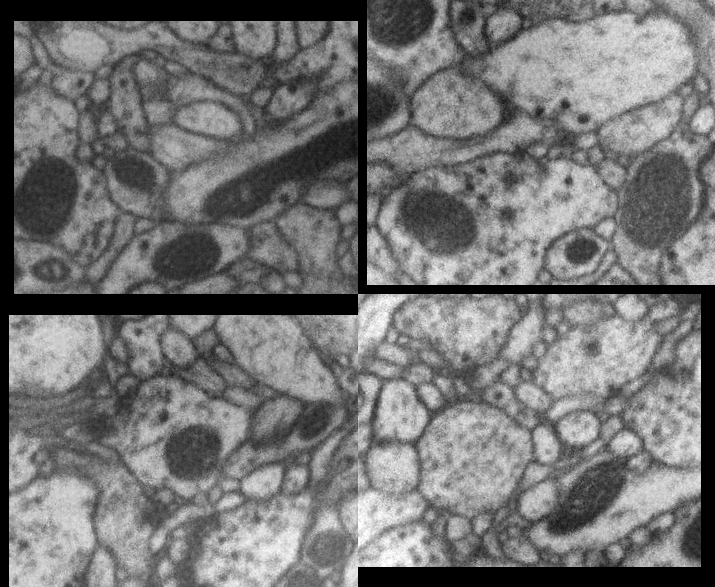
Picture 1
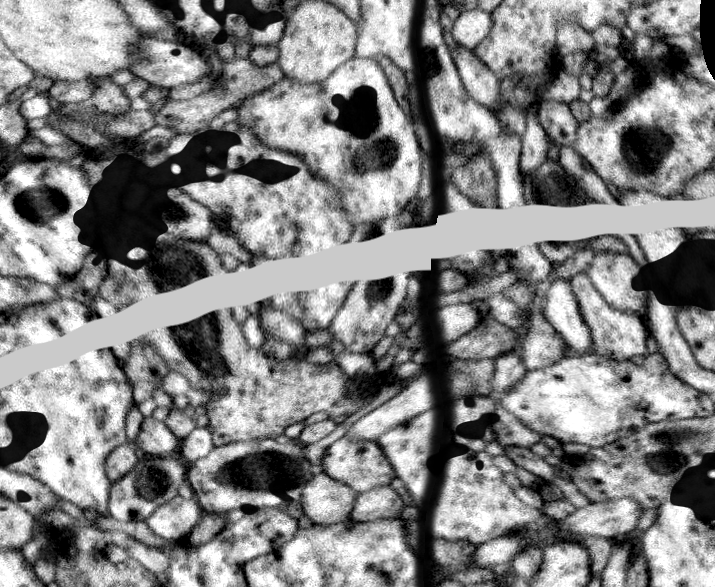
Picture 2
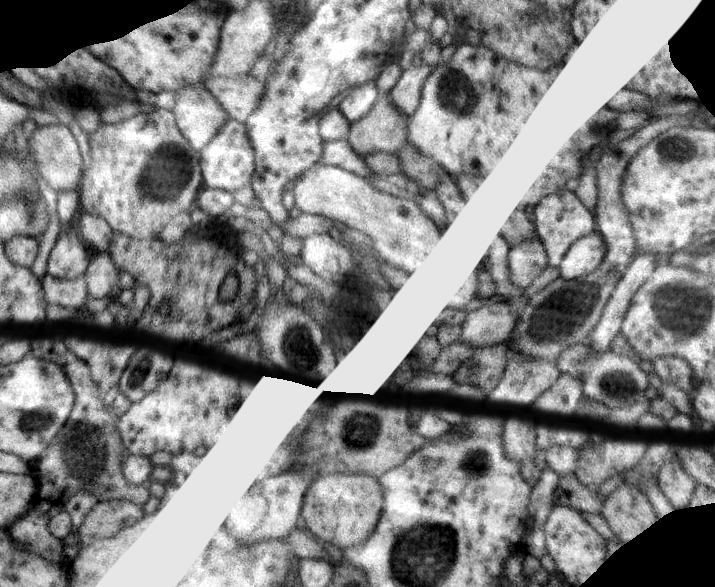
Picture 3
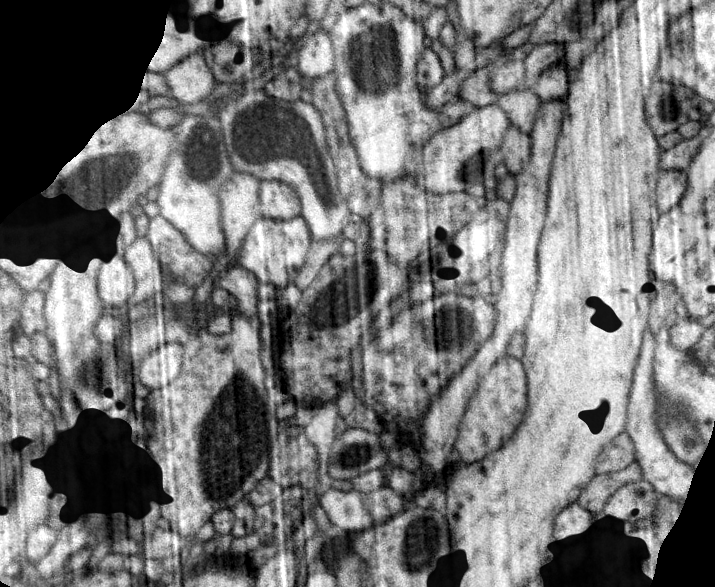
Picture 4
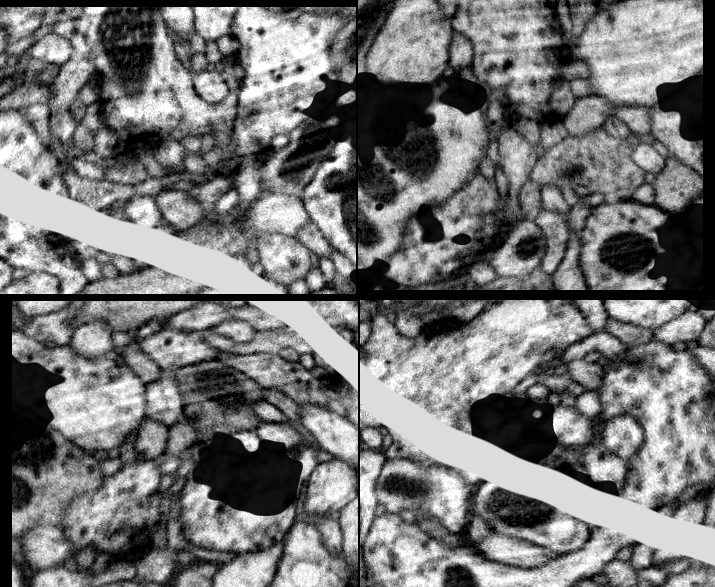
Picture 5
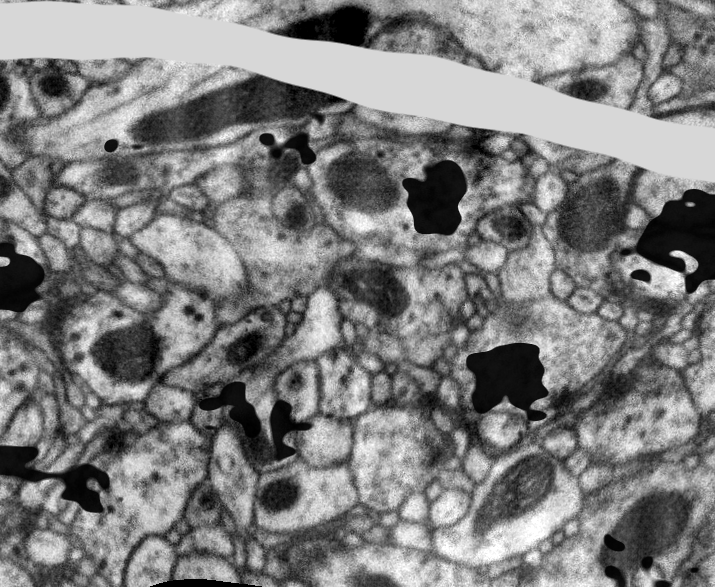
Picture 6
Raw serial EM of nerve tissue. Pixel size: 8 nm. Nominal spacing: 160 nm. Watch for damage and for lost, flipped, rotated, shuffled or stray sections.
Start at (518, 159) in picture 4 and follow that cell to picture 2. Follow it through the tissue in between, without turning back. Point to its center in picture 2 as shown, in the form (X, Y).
(559, 310)

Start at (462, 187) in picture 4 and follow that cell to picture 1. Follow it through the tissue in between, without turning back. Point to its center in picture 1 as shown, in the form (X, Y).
(274, 349)

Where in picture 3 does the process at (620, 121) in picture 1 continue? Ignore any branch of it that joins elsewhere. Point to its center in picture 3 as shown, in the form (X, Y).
(108, 517)

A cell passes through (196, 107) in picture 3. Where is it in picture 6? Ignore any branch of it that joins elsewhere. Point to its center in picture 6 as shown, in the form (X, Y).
(319, 441)

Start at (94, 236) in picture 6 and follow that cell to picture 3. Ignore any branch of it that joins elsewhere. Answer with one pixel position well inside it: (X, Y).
(514, 226)

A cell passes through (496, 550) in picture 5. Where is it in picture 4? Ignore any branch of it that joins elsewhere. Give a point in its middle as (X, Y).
(116, 284)

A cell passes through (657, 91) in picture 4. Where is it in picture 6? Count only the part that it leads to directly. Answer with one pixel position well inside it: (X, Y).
(58, 92)

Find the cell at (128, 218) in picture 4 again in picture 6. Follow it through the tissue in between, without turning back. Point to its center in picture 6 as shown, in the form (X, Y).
(415, 537)

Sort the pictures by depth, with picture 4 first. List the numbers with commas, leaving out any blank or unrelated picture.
4, 6, 1, 3, 2, 5

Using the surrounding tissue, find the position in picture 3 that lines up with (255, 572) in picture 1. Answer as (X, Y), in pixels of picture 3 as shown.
(345, 5)

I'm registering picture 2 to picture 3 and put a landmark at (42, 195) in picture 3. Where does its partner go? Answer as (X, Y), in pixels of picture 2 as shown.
(155, 495)

